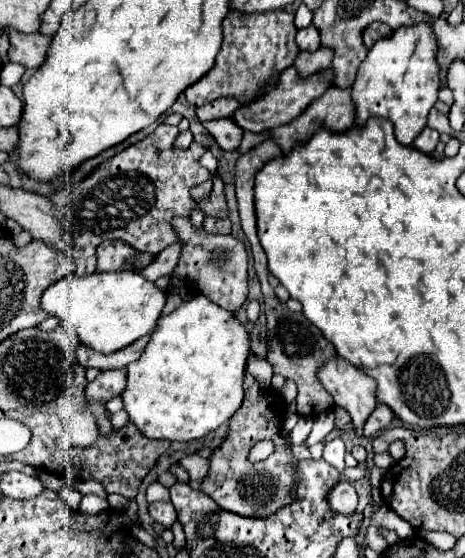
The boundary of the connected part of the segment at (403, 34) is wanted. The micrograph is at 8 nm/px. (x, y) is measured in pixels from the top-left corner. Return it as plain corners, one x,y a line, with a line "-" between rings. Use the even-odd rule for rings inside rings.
418,22
412,26
400,26
398,30
392,30
390,36
378,40
358,68
358,80
352,86
356,126
362,126
370,116
388,118
394,124
398,142
410,146
426,126
428,112
438,100
440,86
438,40
432,24

